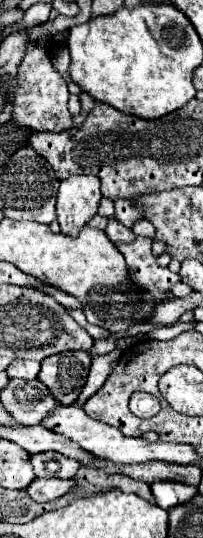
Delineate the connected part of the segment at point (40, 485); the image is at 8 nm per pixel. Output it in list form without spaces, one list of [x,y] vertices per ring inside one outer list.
[[[34,479],[32,485],[28,485],[26,493],[36,501],[50,501],[50,499],[62,497],[64,493],[68,493],[74,487],[76,487],[76,483],[72,479],[68,479],[68,481],[62,481],[62,479]]]

